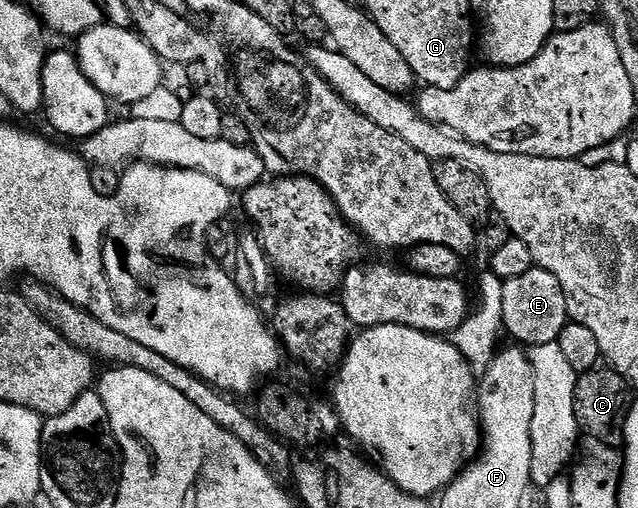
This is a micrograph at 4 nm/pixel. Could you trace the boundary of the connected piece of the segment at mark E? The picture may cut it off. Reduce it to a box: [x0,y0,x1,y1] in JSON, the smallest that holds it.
[502,267,569,349]

